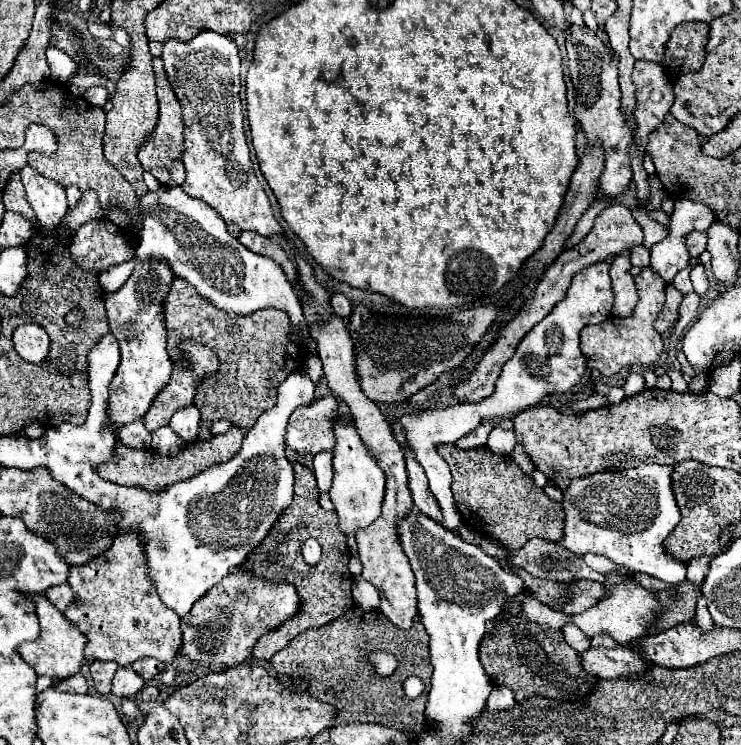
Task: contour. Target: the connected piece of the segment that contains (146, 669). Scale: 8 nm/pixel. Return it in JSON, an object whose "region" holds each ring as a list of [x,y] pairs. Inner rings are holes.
{"region":[[[142,658],[132,664],[132,670],[136,670],[136,674],[140,674],[144,678],[144,682],[150,682],[156,674],[160,674],[164,670],[164,664],[154,658]]]}

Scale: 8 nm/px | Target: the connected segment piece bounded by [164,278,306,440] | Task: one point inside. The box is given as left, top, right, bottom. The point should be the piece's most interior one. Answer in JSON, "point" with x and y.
{"point":[256,352]}

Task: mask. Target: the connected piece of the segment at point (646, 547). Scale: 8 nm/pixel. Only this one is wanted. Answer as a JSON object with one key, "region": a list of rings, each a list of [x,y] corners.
{"region":[[[640,464],[640,468],[632,470],[620,470],[620,472],[598,472],[586,478],[572,480],[570,488],[564,494],[562,508],[566,512],[566,526],[564,526],[564,538],[562,544],[572,550],[574,554],[582,556],[586,552],[602,554],[610,558],[612,562],[626,566],[632,572],[644,572],[650,576],[656,576],[658,580],[676,586],[686,580],[686,562],[670,556],[666,548],[662,546],[664,540],[672,534],[676,524],[680,522],[680,508],[676,504],[674,492],[672,492],[672,472],[674,466],[670,464]]]}

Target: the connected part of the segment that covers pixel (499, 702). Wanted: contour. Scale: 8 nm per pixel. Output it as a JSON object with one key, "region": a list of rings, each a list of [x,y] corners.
{"region":[[[494,686],[486,708],[490,712],[510,712],[514,708],[514,704],[516,704],[516,700],[508,686]]]}

